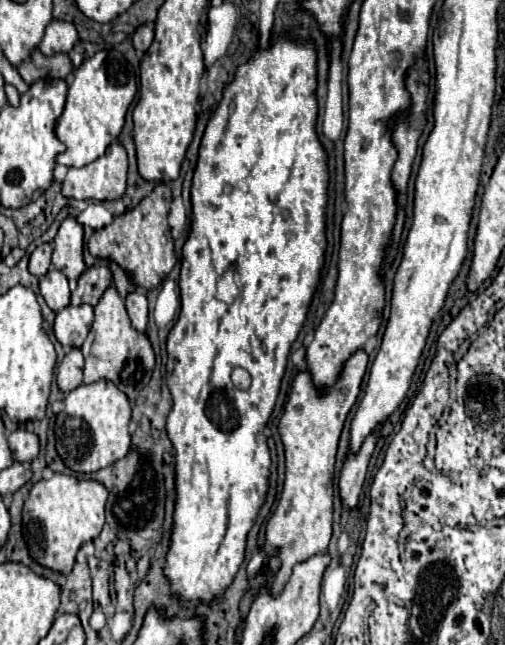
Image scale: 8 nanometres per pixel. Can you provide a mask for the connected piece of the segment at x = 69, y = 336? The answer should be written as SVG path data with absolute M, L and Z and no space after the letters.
M88 304L78 308L66 306L56 314L54 322L54 336L66 348L80 348L90 332L90 324L94 320L94 310Z

